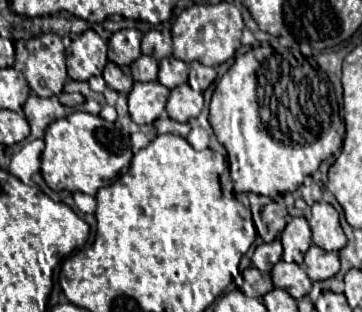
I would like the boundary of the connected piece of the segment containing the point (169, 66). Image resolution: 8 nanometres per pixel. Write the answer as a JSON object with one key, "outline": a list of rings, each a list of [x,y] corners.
{"outline":[[[170,56],[160,62],[160,72],[158,72],[158,82],[164,84],[166,88],[176,88],[188,80],[188,64]]]}

